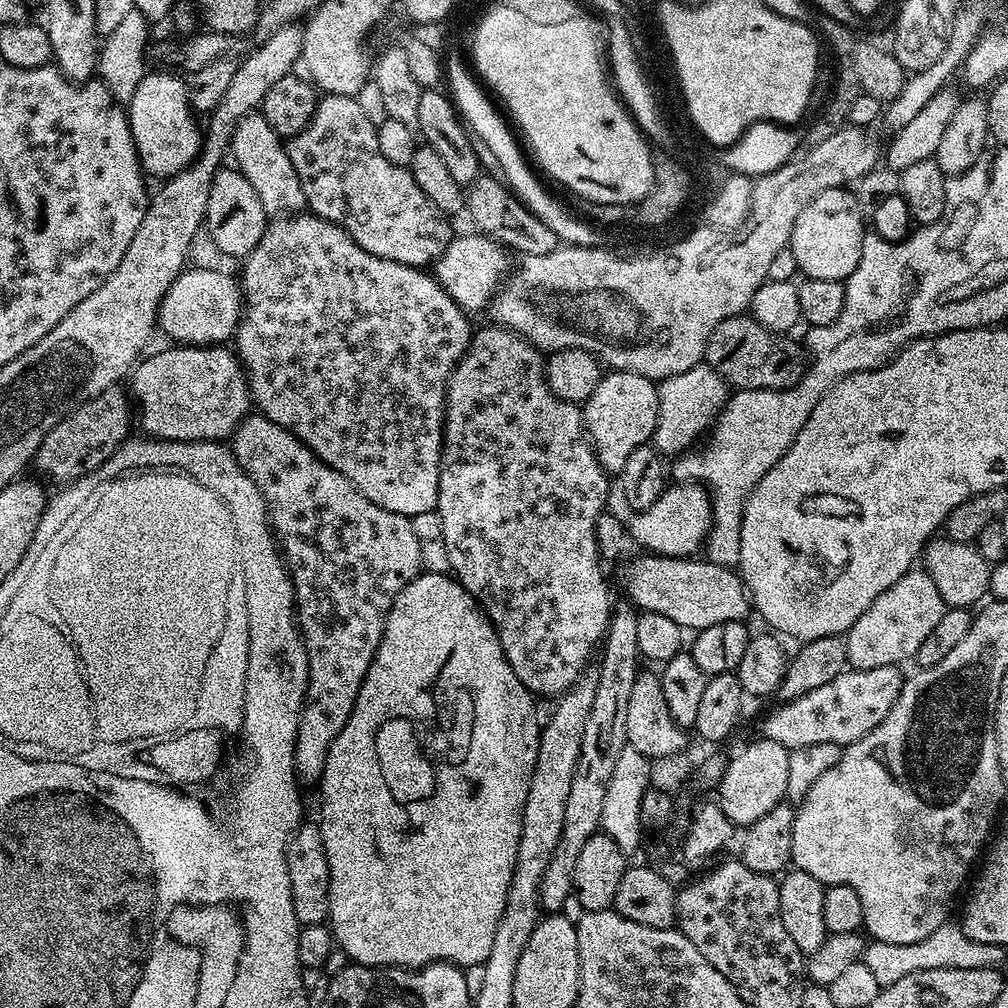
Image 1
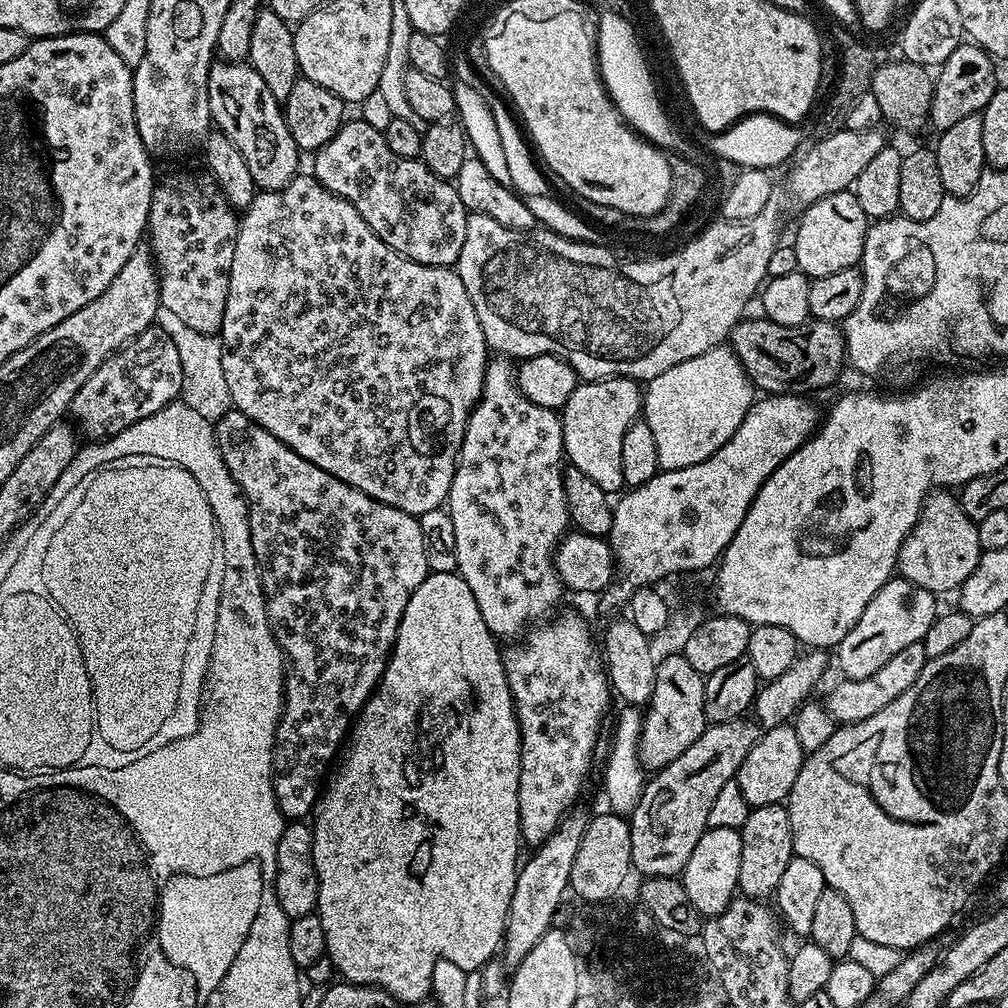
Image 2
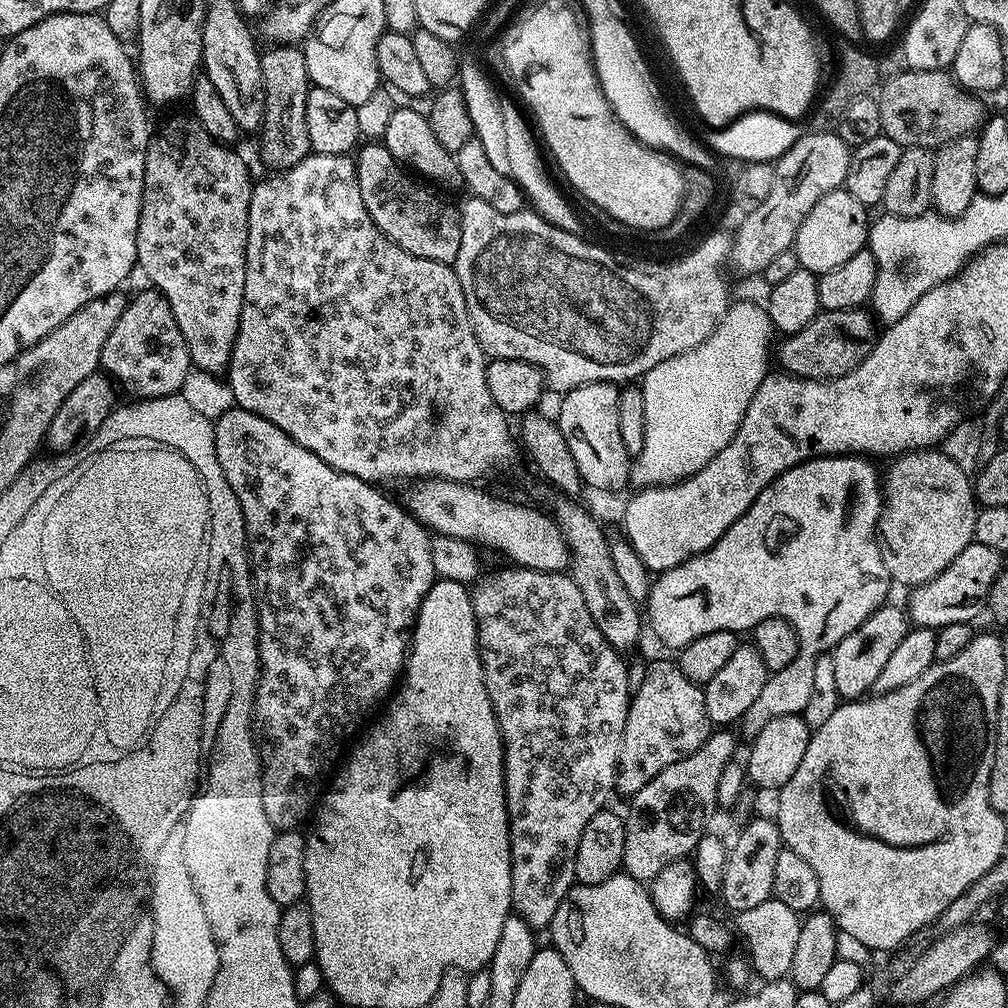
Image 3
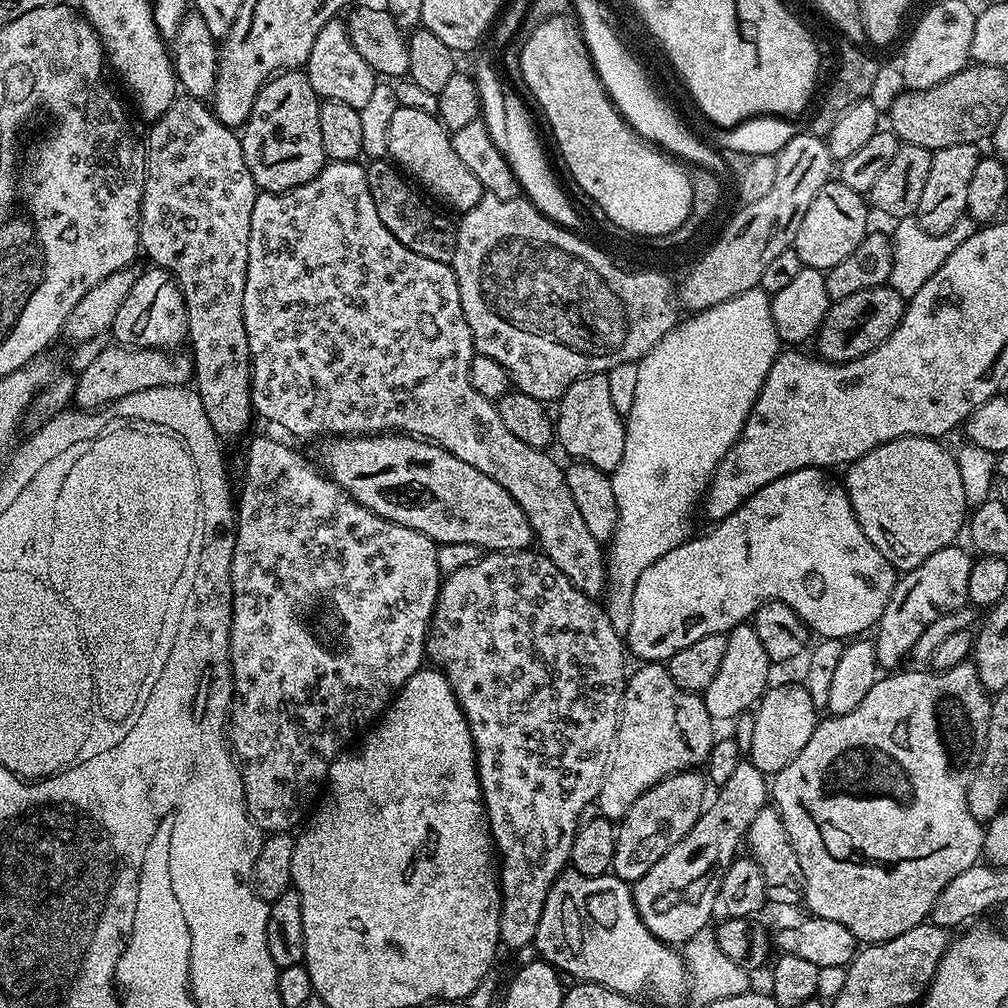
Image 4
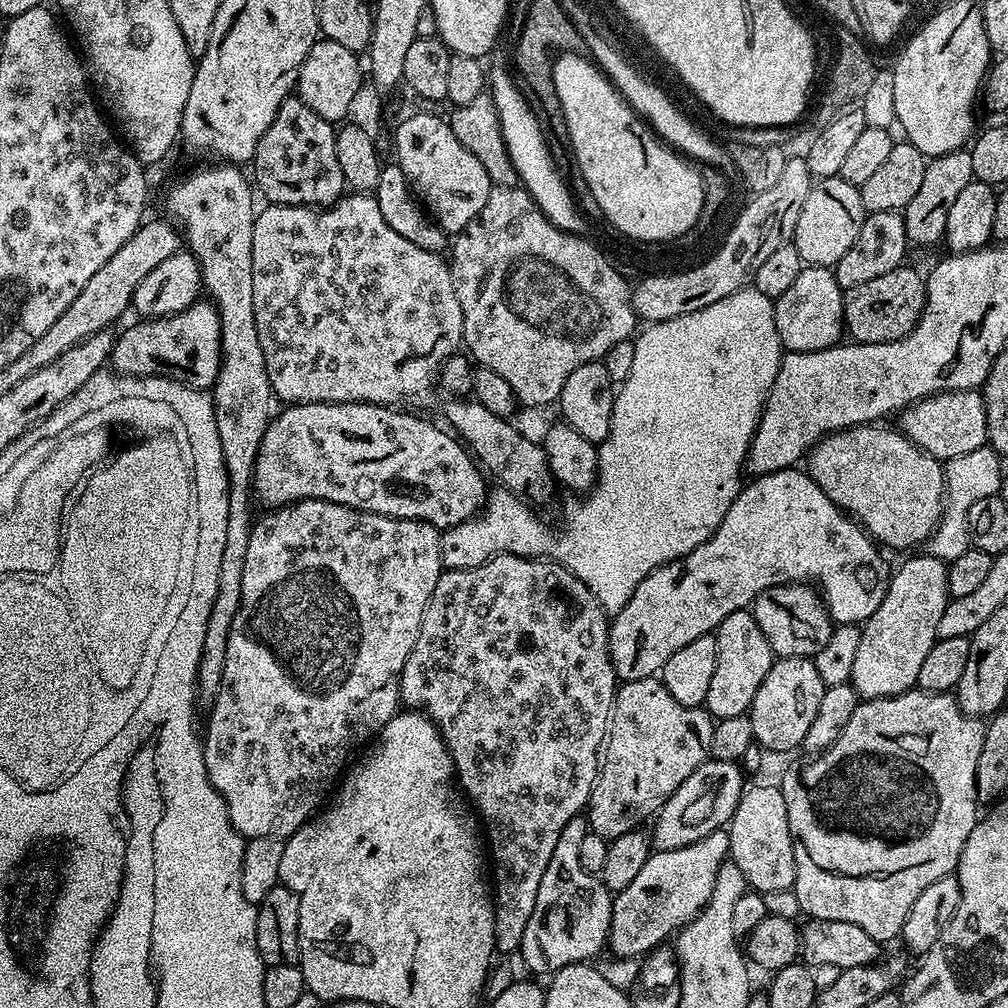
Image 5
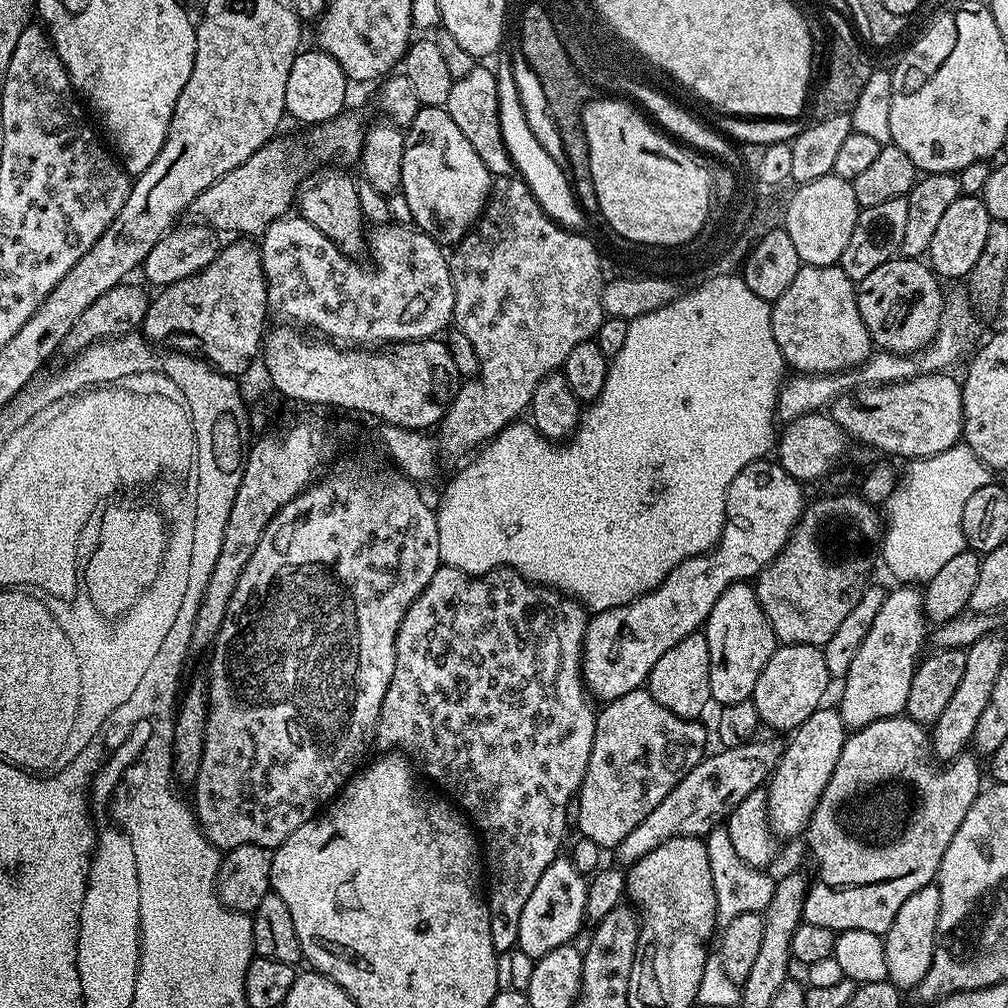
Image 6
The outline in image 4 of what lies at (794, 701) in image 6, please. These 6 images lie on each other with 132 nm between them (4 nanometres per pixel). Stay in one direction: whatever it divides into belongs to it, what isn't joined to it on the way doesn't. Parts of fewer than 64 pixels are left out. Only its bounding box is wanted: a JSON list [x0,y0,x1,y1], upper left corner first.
[746,683,818,774]

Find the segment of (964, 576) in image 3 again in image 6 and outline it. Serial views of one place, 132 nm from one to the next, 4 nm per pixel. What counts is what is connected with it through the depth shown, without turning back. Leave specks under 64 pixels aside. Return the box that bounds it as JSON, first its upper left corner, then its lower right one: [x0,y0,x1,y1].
[838,586,926,729]

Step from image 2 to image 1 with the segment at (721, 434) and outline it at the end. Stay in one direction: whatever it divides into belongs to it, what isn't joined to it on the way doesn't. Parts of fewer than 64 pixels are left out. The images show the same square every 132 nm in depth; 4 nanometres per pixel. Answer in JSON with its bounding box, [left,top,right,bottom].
[655,362,726,454]

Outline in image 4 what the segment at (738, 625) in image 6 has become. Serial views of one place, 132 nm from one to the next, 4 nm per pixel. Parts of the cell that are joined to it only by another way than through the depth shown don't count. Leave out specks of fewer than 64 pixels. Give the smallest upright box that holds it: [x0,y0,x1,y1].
[702,622,770,721]

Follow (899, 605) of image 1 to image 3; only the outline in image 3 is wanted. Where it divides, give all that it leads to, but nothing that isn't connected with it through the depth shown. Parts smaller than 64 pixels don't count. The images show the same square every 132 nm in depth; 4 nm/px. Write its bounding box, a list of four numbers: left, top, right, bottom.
[831,602,910,698]

